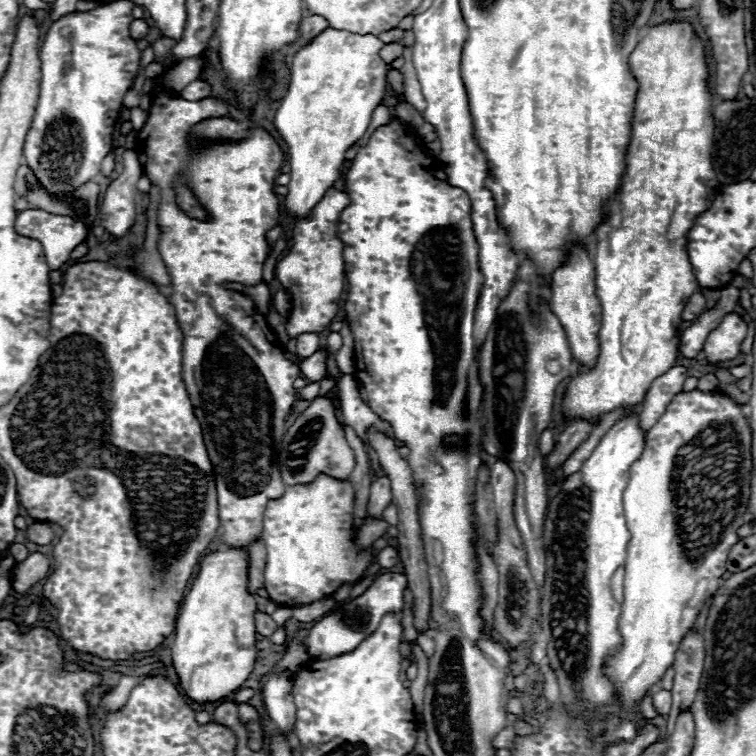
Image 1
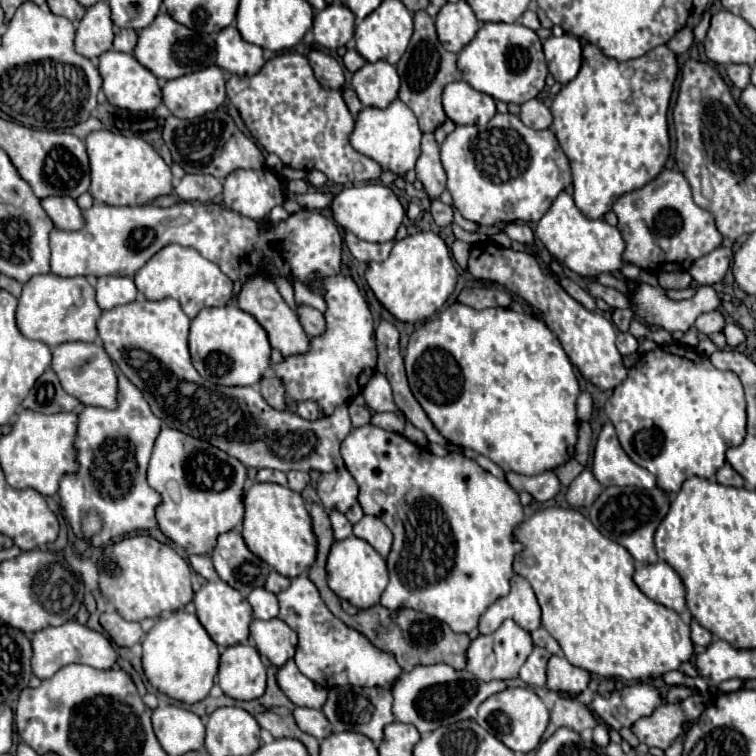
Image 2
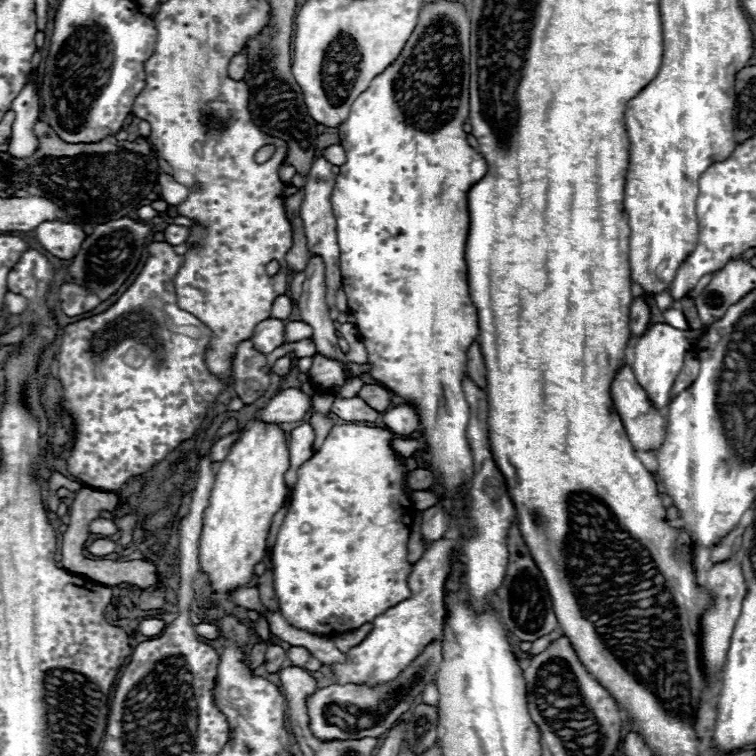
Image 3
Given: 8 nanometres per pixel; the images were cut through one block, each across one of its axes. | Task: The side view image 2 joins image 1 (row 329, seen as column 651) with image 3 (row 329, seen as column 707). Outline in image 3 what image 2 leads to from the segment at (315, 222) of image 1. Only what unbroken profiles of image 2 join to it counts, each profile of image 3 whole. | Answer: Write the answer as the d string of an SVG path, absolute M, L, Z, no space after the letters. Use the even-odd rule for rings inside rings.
M288 322L286 324L286 342L310 338L310 336L312 336L312 328L306 322Z

